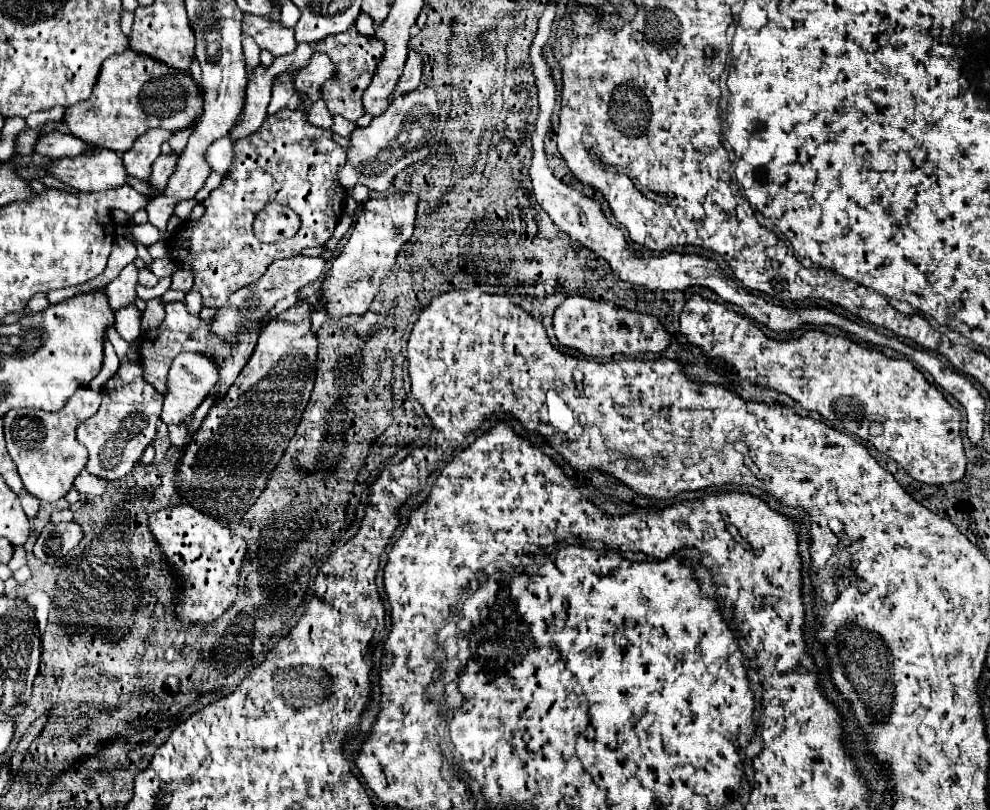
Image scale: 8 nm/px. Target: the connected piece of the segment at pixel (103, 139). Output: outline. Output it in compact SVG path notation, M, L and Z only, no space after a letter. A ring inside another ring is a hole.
M125 50L103 62L91 98L67 108L63 120L67 130L83 142L113 152L127 152L147 130L165 128L177 132L195 124L201 114L203 90L189 70L171 70L155 62L155 58L147 58L147 54L137 56L133 50Z

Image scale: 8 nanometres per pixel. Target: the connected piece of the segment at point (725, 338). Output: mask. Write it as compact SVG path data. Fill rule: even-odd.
M699 294L691 296L681 312L681 334L689 344L697 346L709 360L723 360L731 364L739 378L749 382L763 380L763 386L791 396L801 408L819 412L825 420L843 428L847 434L871 442L879 452L899 462L915 480L925 484L951 484L965 474L967 458L961 444L961 412L953 408L945 396L925 380L925 376L911 366L909 360L893 360L877 350L863 348L849 338L829 336L825 332L805 332L799 340L777 342L767 338L755 322L727 310L723 304L703 300ZM847 400L847 406L835 406Z

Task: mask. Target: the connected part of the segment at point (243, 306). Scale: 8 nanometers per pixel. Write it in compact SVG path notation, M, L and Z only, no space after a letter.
M293 256L293 258L287 258L287 260L277 260L273 262L267 272L251 286L245 286L241 290L237 290L235 294L231 294L229 302L225 306L221 306L213 318L213 324L211 328L215 330L217 336L229 340L229 342L235 342L237 334L239 334L239 328L251 320L259 320L263 316L269 316L273 318L273 306L291 296L291 294L297 294L305 284L309 282L315 282L325 270L325 260L319 258L319 256Z

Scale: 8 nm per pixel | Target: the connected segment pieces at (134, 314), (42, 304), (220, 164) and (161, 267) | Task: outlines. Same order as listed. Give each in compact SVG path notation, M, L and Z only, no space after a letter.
M127 304L115 312L115 328L117 332L131 344L141 334L141 312L135 304Z
M45 293L34 295L27 304L27 309L31 312L41 312L48 308L49 302Z
M229 136L215 140L215 142L209 146L205 158L207 158L207 162L211 164L211 168L213 168L217 174L227 174L227 170L229 170L231 164L233 164L233 140L231 140Z
M153 260L147 270L153 272L157 278L171 276L175 272L175 262L171 262L171 260Z

